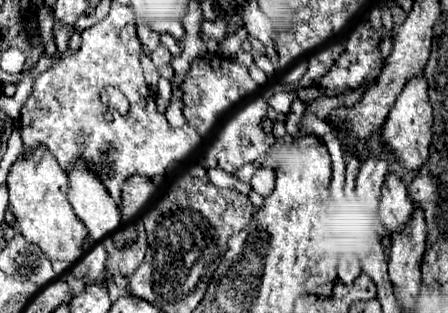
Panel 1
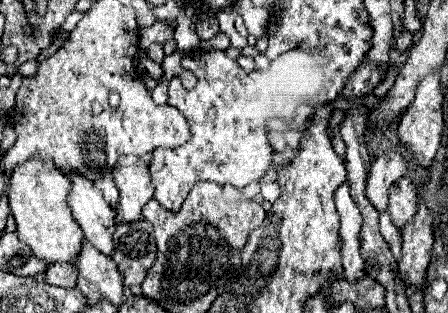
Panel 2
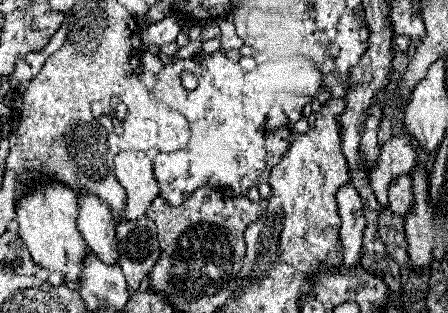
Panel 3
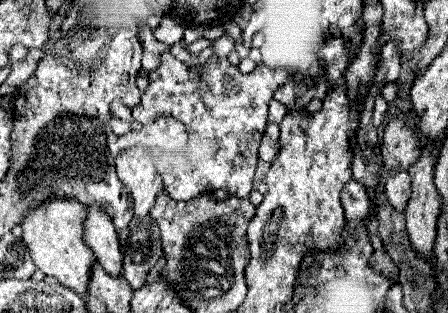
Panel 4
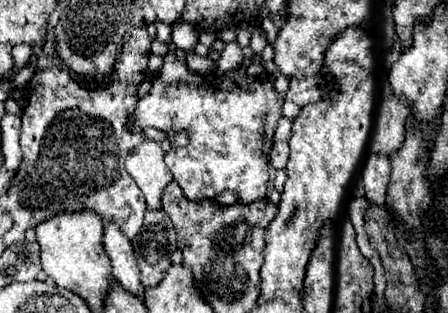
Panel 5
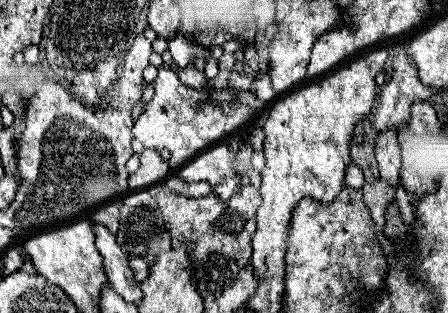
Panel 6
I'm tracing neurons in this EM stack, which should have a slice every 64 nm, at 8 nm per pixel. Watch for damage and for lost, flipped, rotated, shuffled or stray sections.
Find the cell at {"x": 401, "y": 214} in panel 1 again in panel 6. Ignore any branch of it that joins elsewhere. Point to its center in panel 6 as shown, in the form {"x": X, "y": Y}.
{"x": 389, "y": 157}

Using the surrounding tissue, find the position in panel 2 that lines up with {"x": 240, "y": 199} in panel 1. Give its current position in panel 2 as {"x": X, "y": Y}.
{"x": 252, "y": 212}

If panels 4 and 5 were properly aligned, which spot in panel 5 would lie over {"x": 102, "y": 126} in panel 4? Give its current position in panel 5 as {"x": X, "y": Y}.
{"x": 111, "y": 127}

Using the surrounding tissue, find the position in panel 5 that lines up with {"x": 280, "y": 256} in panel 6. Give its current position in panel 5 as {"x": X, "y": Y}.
{"x": 297, "y": 269}

